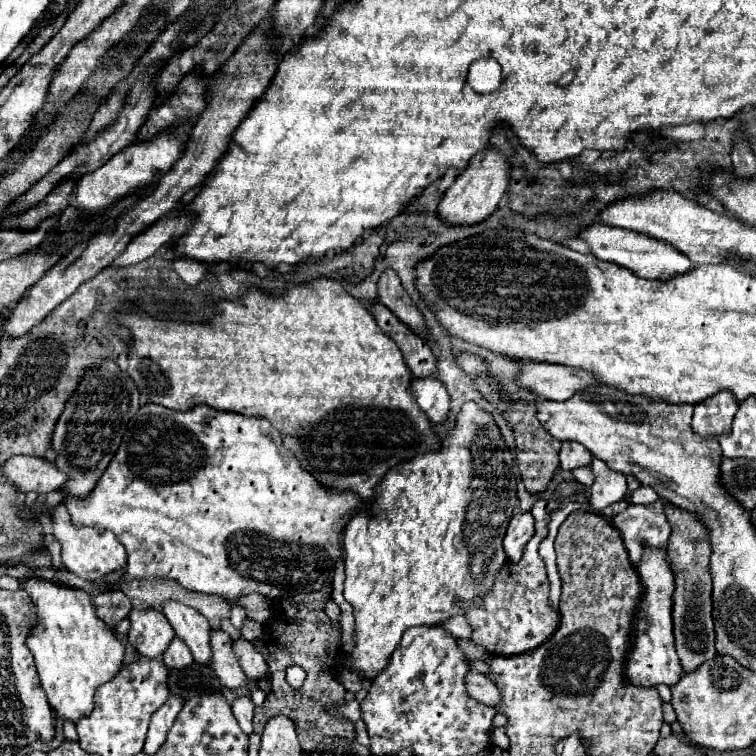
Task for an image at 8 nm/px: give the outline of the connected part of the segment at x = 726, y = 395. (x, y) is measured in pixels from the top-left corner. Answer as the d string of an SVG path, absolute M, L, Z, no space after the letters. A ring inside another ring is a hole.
M718 392L712 398L706 398L704 402L694 406L694 418L692 428L700 436L720 436L728 434L732 428L734 414L738 410L738 404L730 392Z

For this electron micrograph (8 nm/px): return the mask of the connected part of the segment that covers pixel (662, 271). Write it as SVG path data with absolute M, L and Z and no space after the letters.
M594 224L586 230L580 232L580 238L586 240L592 248L592 254L600 260L608 260L608 262L616 262L624 268L630 268L636 276L640 278L648 278L648 280L662 280L668 282L676 276L682 276L686 272L690 272L694 268L694 264L676 248L672 248L672 244L666 244L662 240L652 240L650 236L642 236L638 232L628 232L624 228L612 228L606 224Z

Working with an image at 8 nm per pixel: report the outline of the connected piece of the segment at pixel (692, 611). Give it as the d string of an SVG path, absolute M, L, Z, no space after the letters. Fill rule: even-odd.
M666 504L666 518L672 526L672 536L668 540L668 558L672 560L672 570L676 574L674 592L674 636L676 652L680 656L682 668L694 672L700 664L716 656L714 648L714 622L712 622L712 578L710 578L710 540L708 530L696 520L696 516Z

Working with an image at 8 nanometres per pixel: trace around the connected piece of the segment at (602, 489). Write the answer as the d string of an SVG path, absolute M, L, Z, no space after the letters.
M592 460L592 472L596 476L590 486L590 504L594 510L604 510L606 506L618 502L626 494L626 476L612 472L602 460Z

